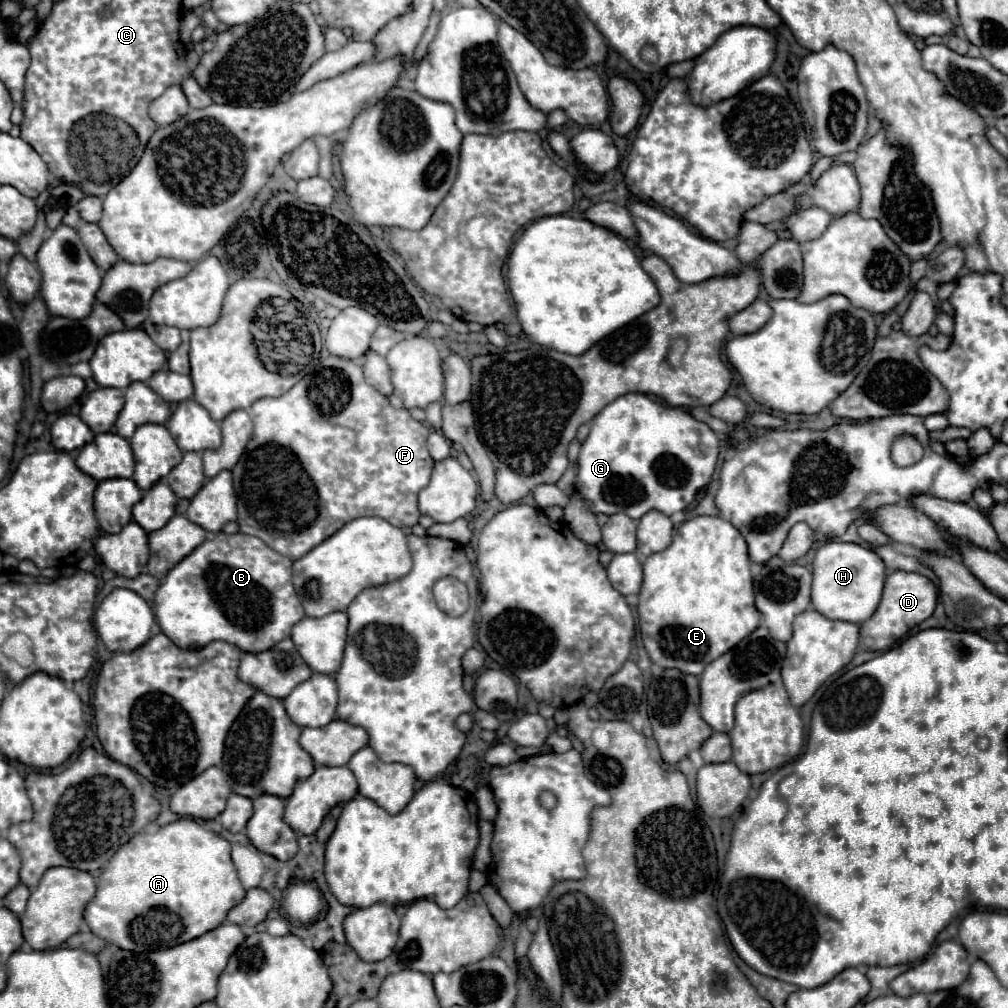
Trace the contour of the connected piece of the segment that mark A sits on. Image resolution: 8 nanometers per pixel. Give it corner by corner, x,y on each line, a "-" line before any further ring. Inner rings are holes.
177,819
155,833
137,833
133,841
127,841
121,849
117,849
113,861
109,861
97,881
97,895
85,907
85,921
89,929
107,943
143,953
169,949
215,929
223,923
227,911
241,903
243,897
245,889
231,861
231,843
217,833
203,829
193,819

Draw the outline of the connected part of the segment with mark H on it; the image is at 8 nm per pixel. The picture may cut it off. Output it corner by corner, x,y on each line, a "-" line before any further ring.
829,541
817,549
811,567
813,567
811,603
813,609
817,609
821,615
861,625
875,613
885,583
885,565
875,551
865,549
857,543

